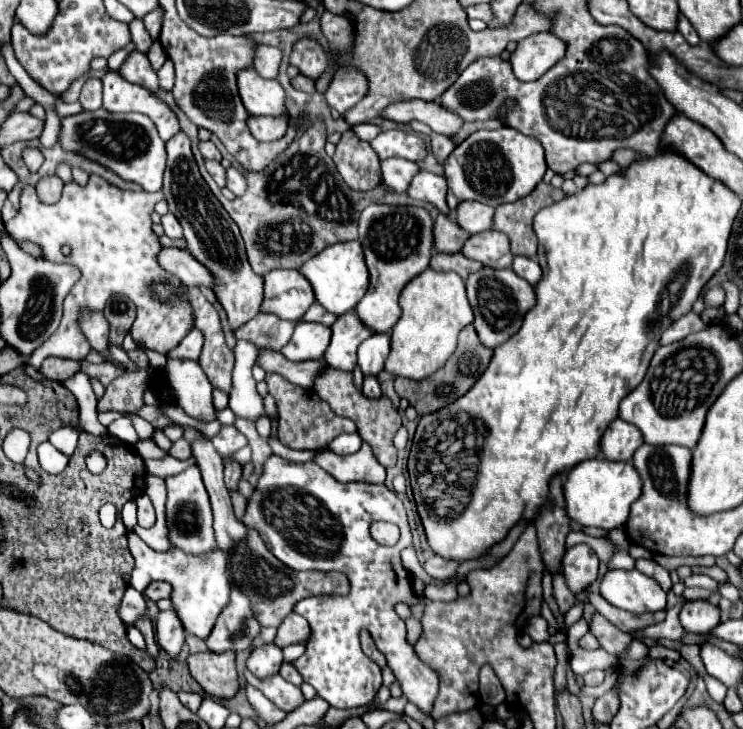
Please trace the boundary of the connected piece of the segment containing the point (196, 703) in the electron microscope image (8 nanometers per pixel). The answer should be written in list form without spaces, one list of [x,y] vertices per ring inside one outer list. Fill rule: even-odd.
[[[178,693],[178,699],[190,709],[190,711],[198,711],[198,707],[200,707],[200,701],[202,701],[202,695],[198,695],[198,693]]]

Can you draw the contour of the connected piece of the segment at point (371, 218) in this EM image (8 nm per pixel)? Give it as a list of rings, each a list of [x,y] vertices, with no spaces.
[[[374,203],[362,211],[358,233],[366,255],[366,265],[370,269],[370,289],[354,311],[370,331],[388,333],[400,317],[400,291],[430,263],[432,219],[422,207],[390,207]]]

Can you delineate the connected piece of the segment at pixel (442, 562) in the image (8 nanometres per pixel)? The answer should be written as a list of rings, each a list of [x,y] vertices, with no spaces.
[[[434,555],[430,557],[426,563],[424,563],[424,569],[430,577],[436,577],[436,579],[450,579],[456,575],[460,563],[458,561],[448,561],[440,555]]]

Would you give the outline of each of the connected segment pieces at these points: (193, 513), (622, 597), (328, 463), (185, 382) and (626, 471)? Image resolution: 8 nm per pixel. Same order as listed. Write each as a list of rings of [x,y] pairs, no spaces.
[[[196,465],[188,467],[186,471],[172,475],[166,479],[168,499],[166,499],[166,529],[172,547],[178,547],[190,555],[208,555],[210,551],[218,549],[214,543],[214,529],[212,529],[212,509],[206,487],[202,483],[200,471]]]
[[[636,569],[606,571],[600,581],[600,593],[614,607],[632,613],[660,611],[666,605],[666,593],[662,587]]]
[[[362,443],[360,451],[348,457],[334,455],[328,449],[320,449],[316,451],[312,461],[318,463],[322,469],[326,469],[342,483],[350,483],[350,481],[384,483],[386,479],[386,469],[376,461],[368,443]]]
[[[172,359],[166,365],[166,375],[176,391],[178,405],[198,421],[214,421],[216,409],[212,405],[212,385],[206,379],[198,361]]]
[[[588,459],[574,465],[564,481],[566,513],[572,521],[584,527],[616,529],[624,527],[630,505],[640,497],[640,477],[630,463],[612,463],[606,459]]]

